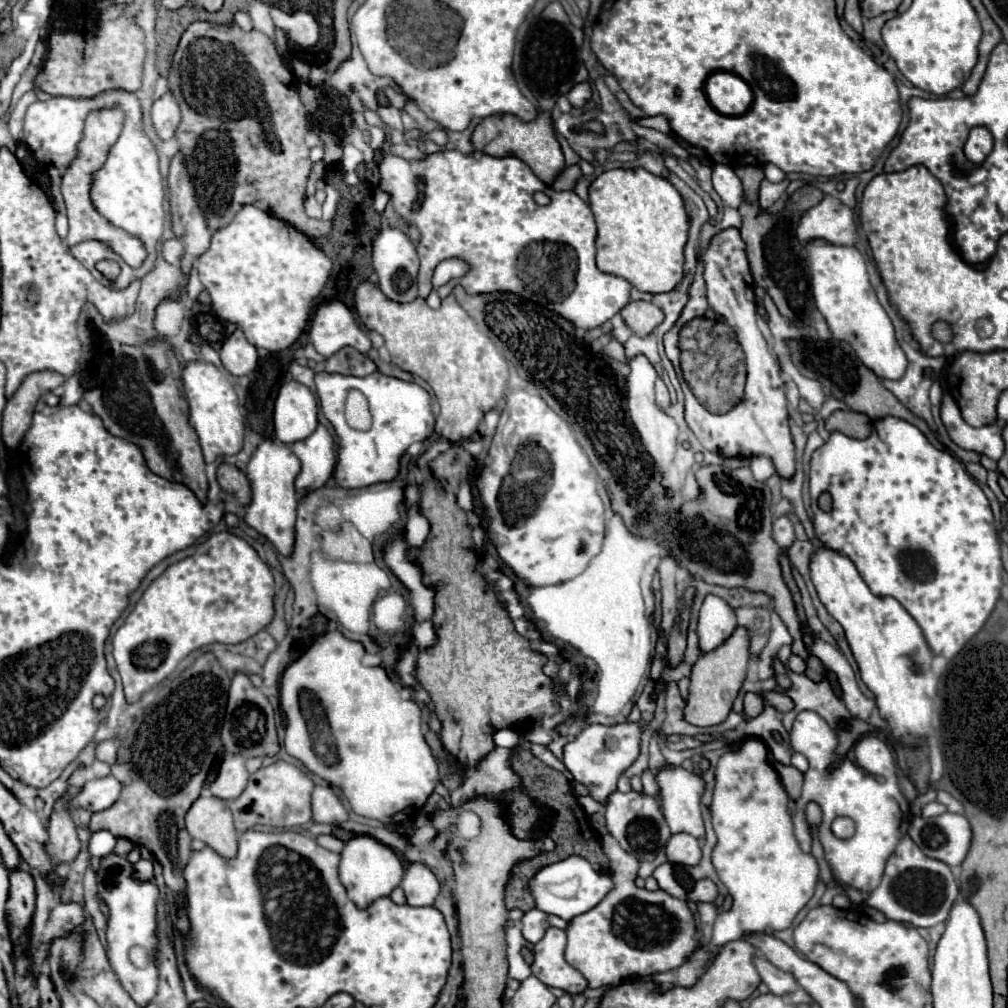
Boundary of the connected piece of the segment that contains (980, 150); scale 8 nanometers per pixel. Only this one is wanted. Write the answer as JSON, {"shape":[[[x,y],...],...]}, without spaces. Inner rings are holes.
{"shape":[[[982,126],[972,128],[968,134],[968,140],[964,144],[966,160],[980,166],[990,152],[992,152],[992,134],[988,134],[988,130],[984,130]]]}

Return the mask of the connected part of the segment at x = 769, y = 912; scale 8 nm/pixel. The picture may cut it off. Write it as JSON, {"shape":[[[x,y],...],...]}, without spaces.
{"shape":[[[746,740],[740,744],[740,750],[728,750],[718,760],[710,812],[718,836],[712,850],[712,864],[732,896],[732,908],[720,912],[710,942],[700,942],[682,966],[650,978],[658,992],[668,992],[676,986],[692,988],[706,972],[716,952],[724,944],[740,940],[744,934],[772,934],[776,930],[786,930],[816,888],[816,858],[804,854],[796,842],[786,790],[778,772],[770,766],[768,750],[760,740]]]}

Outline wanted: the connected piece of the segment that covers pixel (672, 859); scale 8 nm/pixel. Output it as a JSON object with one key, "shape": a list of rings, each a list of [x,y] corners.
{"shape":[[[674,834],[666,846],[666,860],[670,864],[696,866],[702,858],[700,842],[690,834]]]}

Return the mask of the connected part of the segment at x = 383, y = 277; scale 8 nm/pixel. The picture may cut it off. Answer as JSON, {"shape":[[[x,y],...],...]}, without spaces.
{"shape":[[[384,222],[382,228],[378,230],[378,236],[374,238],[372,244],[372,266],[374,272],[378,274],[380,290],[394,302],[412,302],[418,296],[418,284],[416,284],[416,274],[418,274],[418,254],[416,246],[412,240],[396,226],[390,222]]]}

